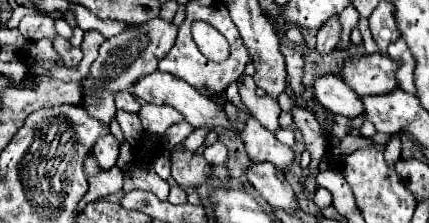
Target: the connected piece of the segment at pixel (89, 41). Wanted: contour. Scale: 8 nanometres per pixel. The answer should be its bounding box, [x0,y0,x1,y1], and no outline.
[81,30,105,62]

